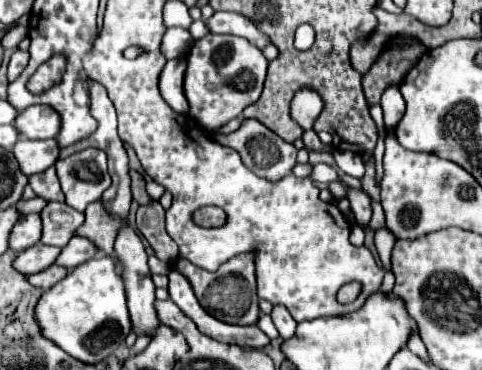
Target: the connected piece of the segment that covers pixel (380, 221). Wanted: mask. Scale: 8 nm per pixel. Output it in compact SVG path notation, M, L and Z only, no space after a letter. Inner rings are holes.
M371 200L371 208L373 208L373 218L368 224L369 229L385 228L385 218L383 218L383 208L377 200Z

